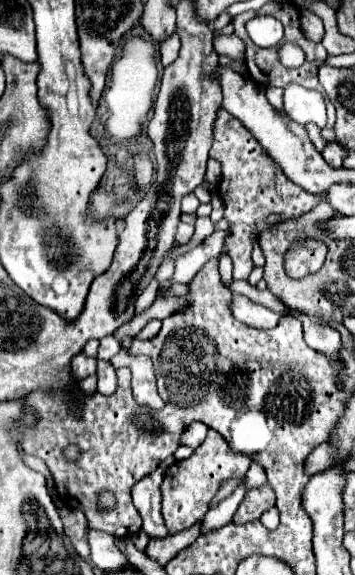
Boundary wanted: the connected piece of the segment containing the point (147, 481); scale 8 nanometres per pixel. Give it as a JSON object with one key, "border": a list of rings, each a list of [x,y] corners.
{"border":[[[156,468],[152,474],[144,476],[136,486],[132,488],[132,500],[136,510],[142,516],[142,530],[150,538],[164,538],[168,536],[168,530],[164,526],[162,514],[160,514],[160,484],[164,478],[164,470]]]}

